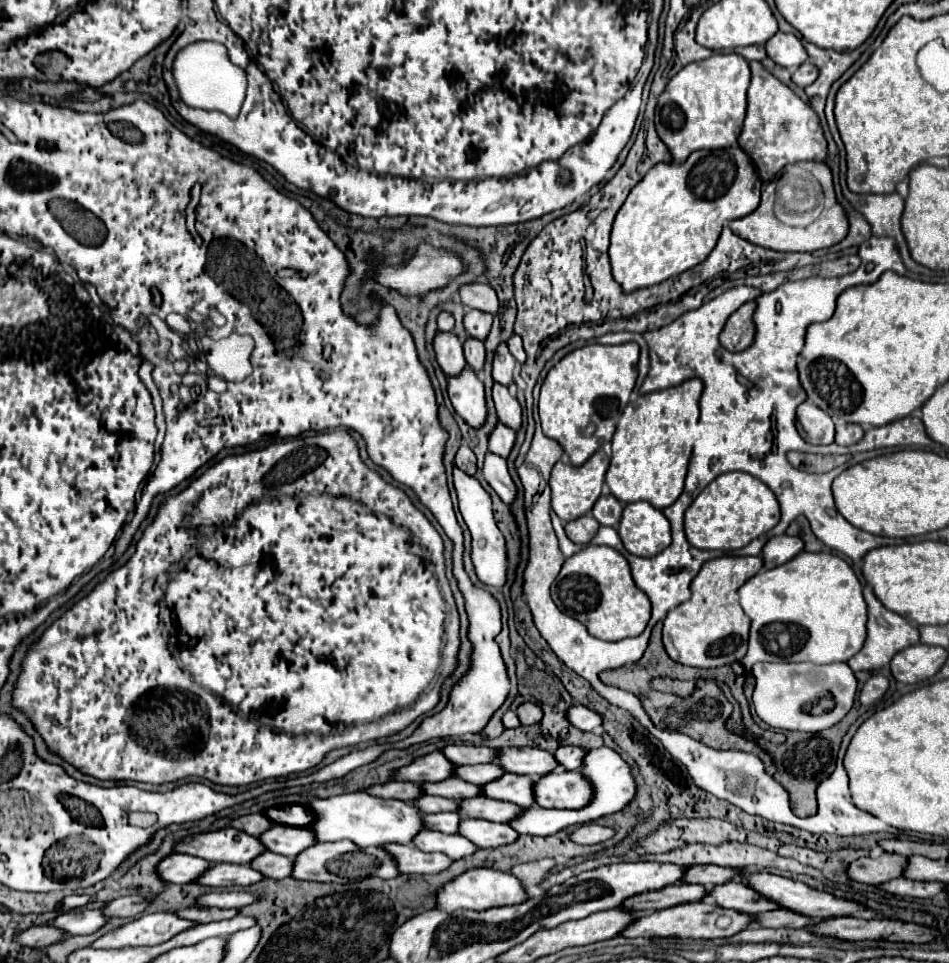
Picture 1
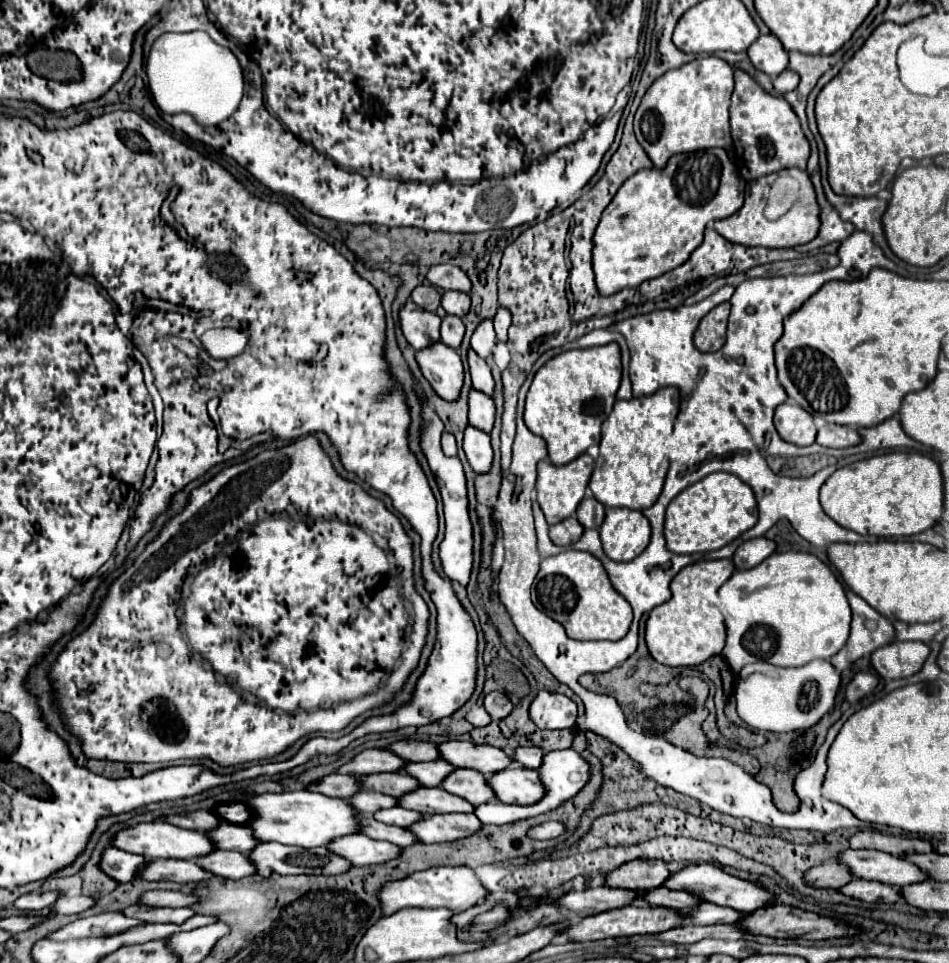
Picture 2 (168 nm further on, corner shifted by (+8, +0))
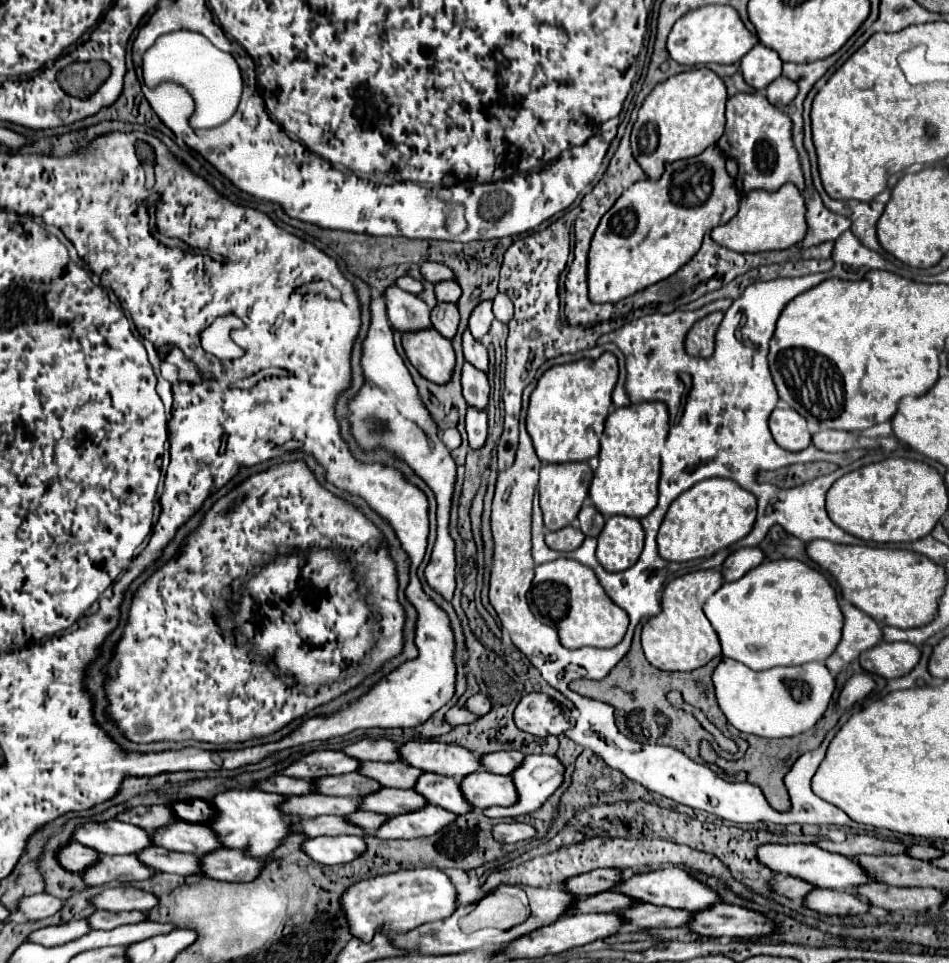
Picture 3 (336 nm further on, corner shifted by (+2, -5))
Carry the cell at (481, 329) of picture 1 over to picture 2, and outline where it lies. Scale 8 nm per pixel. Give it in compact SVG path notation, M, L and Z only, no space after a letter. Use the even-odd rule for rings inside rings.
M445 292L443 298L441 298L441 306L453 314L453 316L459 316L459 318L465 318L465 314L469 314L469 296L463 294L463 292Z

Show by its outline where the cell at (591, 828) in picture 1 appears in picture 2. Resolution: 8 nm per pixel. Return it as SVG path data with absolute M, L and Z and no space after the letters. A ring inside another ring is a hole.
M545 822L545 824L539 824L535 828L529 830L533 838L539 838L539 840L551 840L551 838L559 838L563 834L567 834L567 826L563 822Z

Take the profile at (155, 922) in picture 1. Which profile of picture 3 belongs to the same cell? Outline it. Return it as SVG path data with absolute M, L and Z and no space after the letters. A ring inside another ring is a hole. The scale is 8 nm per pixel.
M85 919L81 921L67 921L67 923L59 923L59 925L49 925L49 927L43 927L43 929L37 929L33 931L33 935L29 935L27 939L31 939L33 943L41 943L41 945L47 945L47 947L53 947L53 945L61 945L61 943L67 943L67 941L73 941L85 933L89 933L91 929L87 927Z

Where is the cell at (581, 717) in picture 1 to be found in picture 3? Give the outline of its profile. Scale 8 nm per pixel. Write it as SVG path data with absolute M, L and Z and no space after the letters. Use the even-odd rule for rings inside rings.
M527 693L519 699L515 707L515 725L531 735L561 735L571 729L575 721L569 709L559 707L545 693Z

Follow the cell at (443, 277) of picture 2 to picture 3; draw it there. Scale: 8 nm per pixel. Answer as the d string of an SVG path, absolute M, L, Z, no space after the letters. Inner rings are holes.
M425 261L421 263L421 275L423 279L435 283L435 281L441 281L441 279L453 279L453 273L449 271L447 265L443 263L433 263L433 261Z

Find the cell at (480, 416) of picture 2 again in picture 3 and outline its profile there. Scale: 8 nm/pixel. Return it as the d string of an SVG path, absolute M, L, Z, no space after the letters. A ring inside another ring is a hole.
M463 363L461 369L461 387L463 387L463 397L469 405L473 407L487 407L489 399L489 381L483 371L477 367L471 367L471 363Z

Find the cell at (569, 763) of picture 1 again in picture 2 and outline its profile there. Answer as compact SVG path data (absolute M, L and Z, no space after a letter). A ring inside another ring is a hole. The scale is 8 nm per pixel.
M531 746L531 748L517 748L517 752L513 754L513 760L527 766L527 768L537 770L537 766L541 766L543 756L545 756L545 752L541 748Z

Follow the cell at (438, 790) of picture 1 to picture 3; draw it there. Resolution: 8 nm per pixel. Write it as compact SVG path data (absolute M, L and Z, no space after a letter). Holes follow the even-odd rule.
M357 773L351 775L327 775L323 779L311 781L317 789L317 793L323 795L347 795L347 797L359 797L371 791L381 789L379 783L373 783L373 779L365 779Z

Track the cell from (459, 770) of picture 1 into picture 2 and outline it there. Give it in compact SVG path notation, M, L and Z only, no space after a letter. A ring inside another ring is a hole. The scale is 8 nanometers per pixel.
M445 760L411 762L409 766L405 766L407 774L415 776L423 786L429 786L429 788L441 786L441 782L445 780L445 774L451 774L451 770L455 770L455 766L449 766L449 762Z

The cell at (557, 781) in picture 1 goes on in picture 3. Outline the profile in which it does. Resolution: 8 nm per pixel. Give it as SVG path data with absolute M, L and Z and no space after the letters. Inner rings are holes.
M475 771L465 775L459 783L463 797L473 809L487 809L491 805L513 805L517 801L517 791L509 775L495 775L489 771Z

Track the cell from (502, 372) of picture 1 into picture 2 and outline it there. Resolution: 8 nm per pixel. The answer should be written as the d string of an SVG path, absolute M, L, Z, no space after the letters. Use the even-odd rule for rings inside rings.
M491 320L481 322L481 326L477 326L477 330L471 336L471 348L483 360L489 360L493 356L493 346L495 344L497 344L497 338L495 338L495 330L493 330L493 322Z

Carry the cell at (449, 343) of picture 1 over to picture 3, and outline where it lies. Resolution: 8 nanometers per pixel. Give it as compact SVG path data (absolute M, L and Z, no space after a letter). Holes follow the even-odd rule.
M389 285L385 289L385 303L387 303L389 323L397 331L415 331L431 327L429 319L431 309L417 295L411 295L399 289L397 285Z

